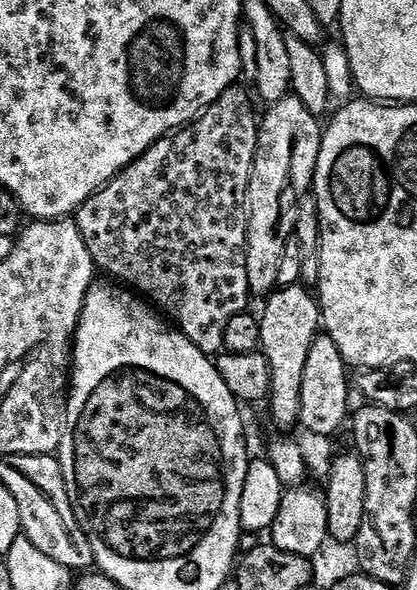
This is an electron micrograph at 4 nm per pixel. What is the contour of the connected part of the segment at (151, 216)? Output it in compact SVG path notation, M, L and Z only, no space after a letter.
M241 84L229 86L194 122L160 138L143 157L97 191L87 206L93 213L93 226L80 223L82 234L88 236L94 267L148 299L195 348L210 356L225 350L224 332L231 318L250 309L247 192L259 127L251 94L250 98Z

